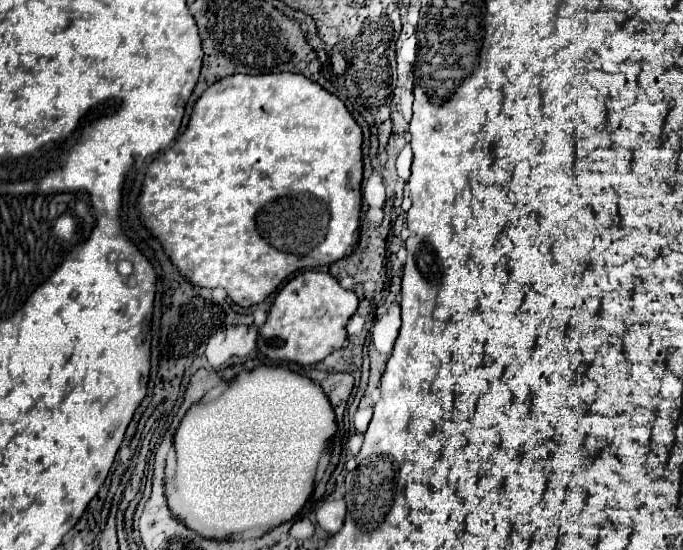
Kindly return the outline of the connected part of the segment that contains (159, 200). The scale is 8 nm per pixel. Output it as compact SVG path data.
M233 74L211 84L201 98L195 102L187 130L163 150L145 172L141 196L137 198L137 210L141 224L161 242L165 254L179 270L179 274L199 288L225 288L229 298L237 306L255 306L261 304L277 286L287 280L291 274L303 268L317 268L325 264L333 264L345 256L349 256L359 240L359 214L361 214L361 176L363 176L363 160L361 160L361 128L347 112L345 104L323 90L319 84L311 82L301 74L259 74L245 76Z

